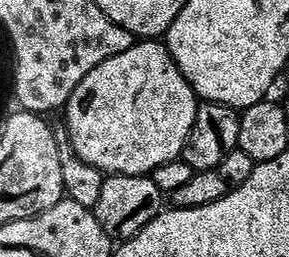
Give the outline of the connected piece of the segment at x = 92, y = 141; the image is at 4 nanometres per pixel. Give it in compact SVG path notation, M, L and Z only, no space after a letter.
M136 45L130 47L125 53L109 57L101 65L97 65L84 79L79 82L79 87L71 94L69 112L71 111L71 135L76 155L84 159L90 167L97 167L104 173L114 173L116 175L145 175L150 176L159 167L164 167L167 163L176 162L186 150L187 144L191 142L191 136L198 126L198 118L201 114L201 103L198 95L192 89L191 82L186 75L182 75L175 61L171 58L170 51L160 49L155 45Z

